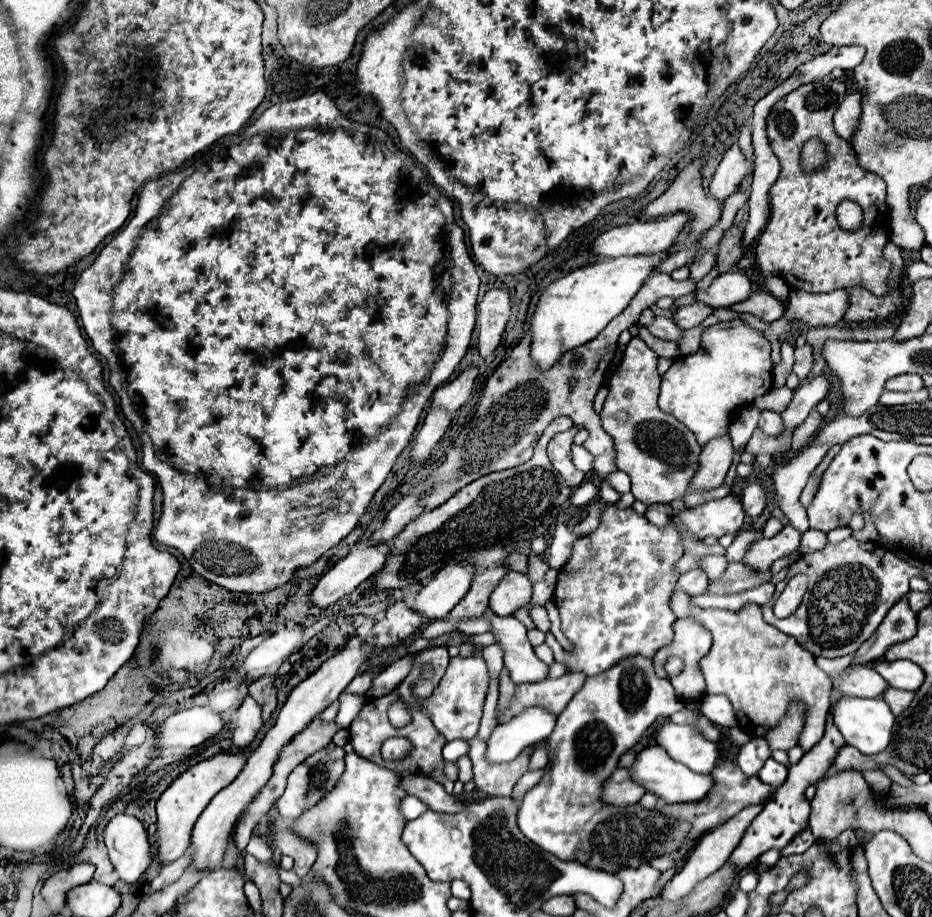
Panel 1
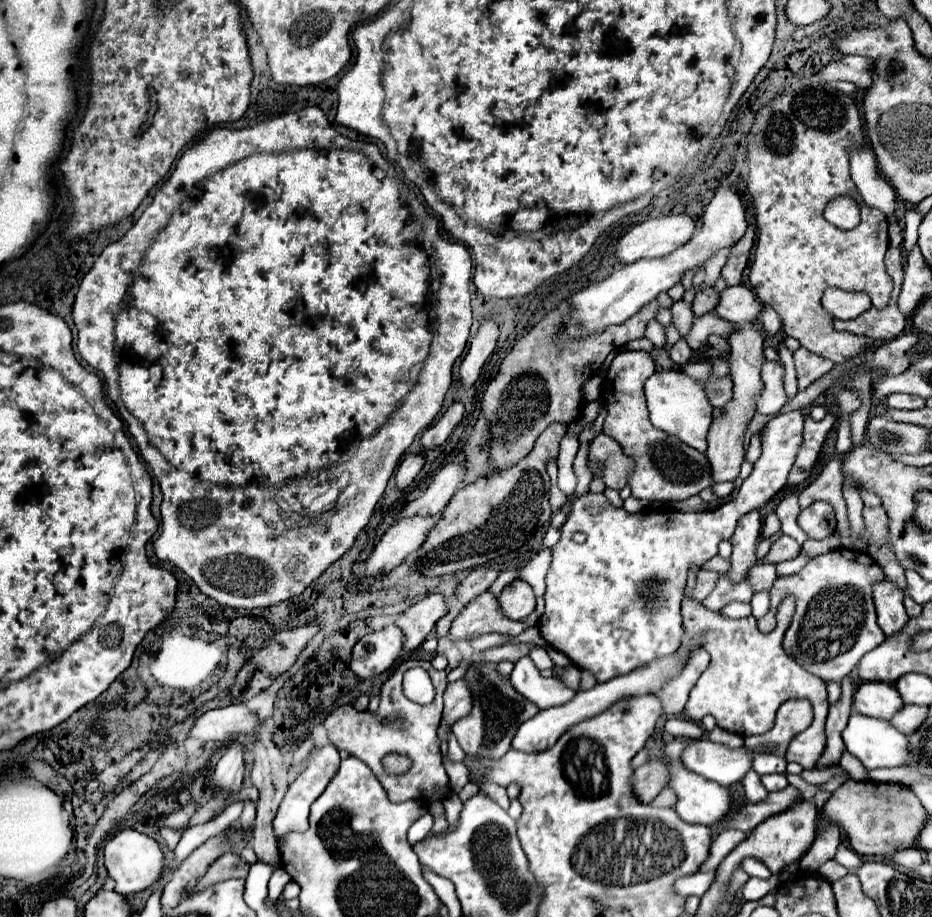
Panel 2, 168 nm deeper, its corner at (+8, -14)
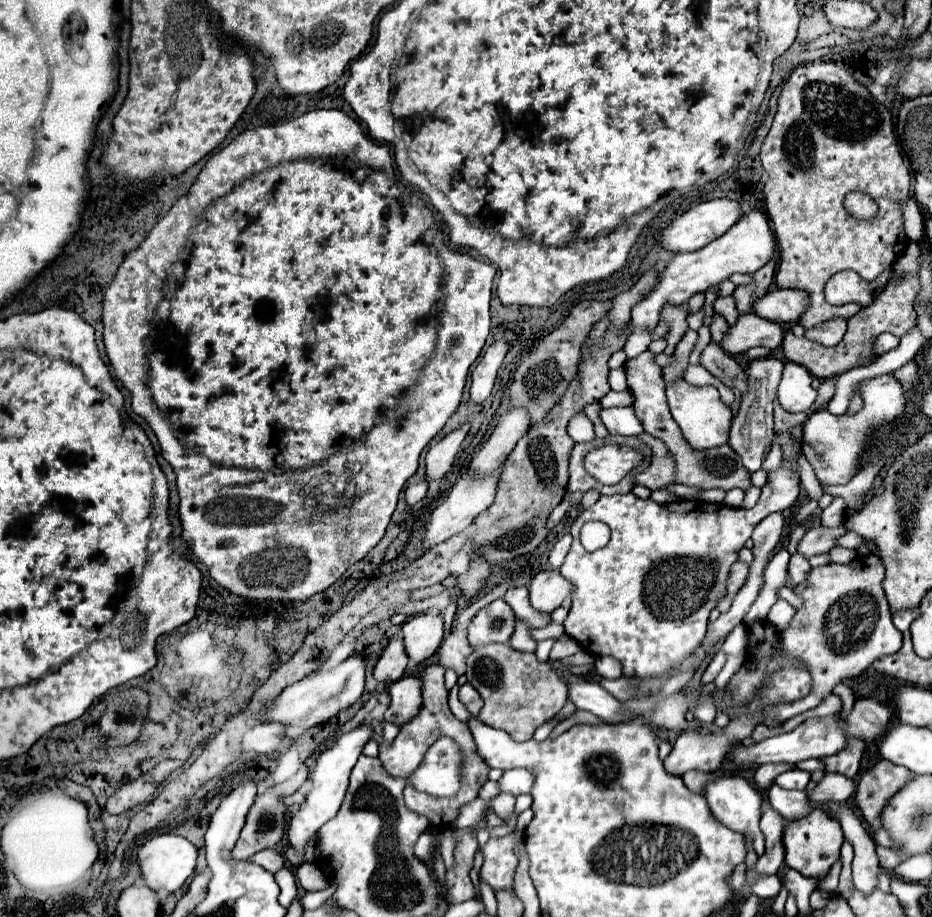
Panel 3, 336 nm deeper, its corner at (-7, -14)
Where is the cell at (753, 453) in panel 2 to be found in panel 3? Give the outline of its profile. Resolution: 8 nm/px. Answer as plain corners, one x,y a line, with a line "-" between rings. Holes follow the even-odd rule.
773,442
773,446
771,446
771,450
769,450
769,454
767,454
767,458
765,458
765,462
763,462
761,468
763,468
765,472
771,472
771,470
779,468
781,458
783,458
783,454
781,454
781,446
779,446
777,442

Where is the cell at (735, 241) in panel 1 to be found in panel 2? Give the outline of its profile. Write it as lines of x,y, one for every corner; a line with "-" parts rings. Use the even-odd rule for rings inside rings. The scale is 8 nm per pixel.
704,288
700,294
696,294
694,302
692,302
692,310
694,310
694,316
704,316
708,312
714,312
718,304
718,296
716,296
716,290
714,288

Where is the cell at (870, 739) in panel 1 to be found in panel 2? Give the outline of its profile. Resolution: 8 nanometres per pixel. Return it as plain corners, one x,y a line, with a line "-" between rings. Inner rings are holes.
852,714
848,726
842,732
846,748
868,768
896,768
896,766
908,766
908,760
912,760
912,750
908,748
908,736
898,732
888,720
880,718
868,718
862,714

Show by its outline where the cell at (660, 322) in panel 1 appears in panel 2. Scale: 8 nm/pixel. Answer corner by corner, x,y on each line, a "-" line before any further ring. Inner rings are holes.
680,338
680,340
672,346
672,350
670,350
668,354
670,354
670,358
672,358
678,366
684,366
684,364
690,362
690,358
692,358
692,350
688,348
688,342
686,342
684,338

